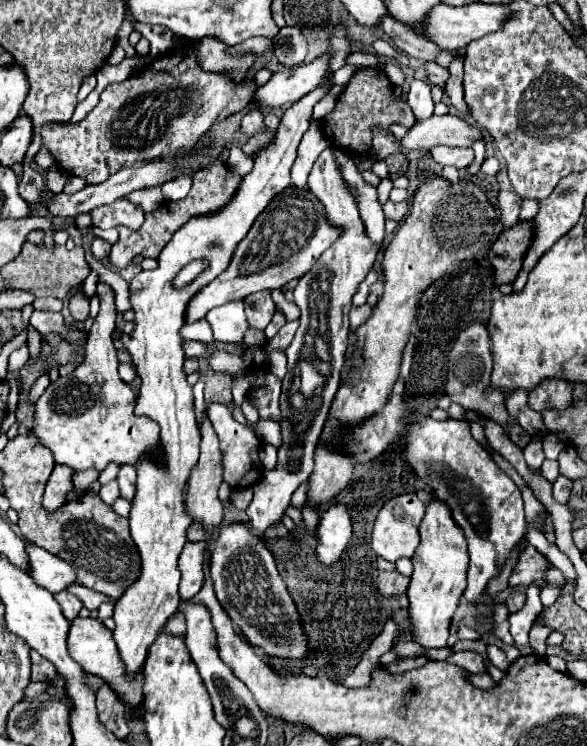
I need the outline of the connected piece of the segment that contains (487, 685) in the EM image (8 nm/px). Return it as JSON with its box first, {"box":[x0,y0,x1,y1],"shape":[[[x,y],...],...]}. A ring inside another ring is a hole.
{"box":[468,673,494,689],"shape":[[[468,673],[468,679],[472,685],[476,685],[480,689],[492,689],[494,687],[494,681],[488,673]]]}

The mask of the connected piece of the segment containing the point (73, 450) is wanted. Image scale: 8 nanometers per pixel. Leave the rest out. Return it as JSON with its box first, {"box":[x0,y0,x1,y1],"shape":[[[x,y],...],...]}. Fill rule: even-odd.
{"box":[34,283,162,471],"shape":[[[98,283],[96,297],[100,299],[100,313],[94,319],[90,329],[90,337],[86,343],[86,361],[70,375],[52,383],[36,403],[36,423],[34,435],[42,445],[46,445],[54,453],[54,461],[68,465],[72,469],[96,469],[104,471],[108,463],[116,465],[136,465],[140,459],[156,459],[162,463],[162,447],[160,447],[160,427],[152,423],[148,417],[136,417],[134,405],[136,395],[118,375],[118,351],[112,341],[112,333],[116,329],[116,309],[114,309],[114,291],[106,283]]]}

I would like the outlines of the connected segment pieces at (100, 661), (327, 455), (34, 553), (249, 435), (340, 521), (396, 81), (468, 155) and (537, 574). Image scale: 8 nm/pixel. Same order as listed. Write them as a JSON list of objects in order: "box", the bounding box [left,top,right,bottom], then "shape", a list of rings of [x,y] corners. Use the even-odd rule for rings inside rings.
[{"box":[68,619,144,713],"shape":[[[74,619],[70,625],[70,633],[68,633],[68,651],[72,655],[72,659],[76,659],[88,673],[104,679],[112,691],[120,697],[120,701],[124,701],[130,709],[138,709],[140,713],[144,711],[144,673],[136,671],[136,675],[132,675],[132,679],[128,679],[128,675],[124,675],[124,663],[120,663],[120,653],[116,651],[116,643],[112,639],[112,633],[104,627],[104,623],[100,619]]]},{"box":[308,447,354,503],"shape":[[[324,447],[316,449],[316,467],[310,475],[308,499],[316,503],[326,503],[334,499],[352,479],[354,461],[338,451],[326,451]]]},{"box":[26,543,76,593],"shape":[[[26,543],[30,557],[30,577],[50,593],[60,593],[76,583],[76,569],[64,559],[48,553],[42,547]]]},{"box":[208,403,260,489],"shape":[[[212,403],[208,407],[208,417],[214,425],[214,431],[220,439],[220,451],[222,451],[222,465],[224,465],[224,481],[232,487],[232,489],[238,489],[240,487],[250,487],[258,481],[260,477],[260,459],[258,459],[258,449],[260,449],[260,441],[258,437],[254,435],[254,431],[242,423],[238,423],[232,415],[232,411],[226,407],[226,405],[220,405],[220,403]]]},{"box":[316,503,352,567],"shape":[[[338,503],[328,509],[328,513],[322,515],[318,523],[318,545],[316,545],[316,557],[322,565],[330,567],[334,565],[342,551],[348,547],[352,537],[352,519],[348,515],[348,509]]]},{"box":[383,64,405,85],"shape":[[[387,64],[385,65],[383,71],[384,73],[386,73],[386,76],[388,77],[388,79],[390,79],[390,82],[393,85],[403,85],[405,77],[398,66]]]},{"box":[430,147,474,169],"shape":[[[432,147],[430,153],[436,163],[452,165],[456,169],[466,169],[474,159],[474,151],[462,147]]]},{"box":[510,545,548,589],"shape":[[[528,545],[524,549],[524,553],[520,555],[518,565],[514,567],[514,573],[510,577],[510,587],[518,587],[524,585],[528,587],[530,583],[536,583],[540,589],[546,583],[546,571],[548,571],[548,561],[542,553],[538,553],[532,545]]]}]

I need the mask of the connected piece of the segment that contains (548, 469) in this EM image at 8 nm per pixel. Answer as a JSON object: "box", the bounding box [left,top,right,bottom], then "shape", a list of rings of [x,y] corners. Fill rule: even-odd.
{"box":[540,459,560,481],"shape":[[[546,459],[546,461],[542,463],[542,467],[540,467],[540,475],[546,477],[548,481],[554,481],[554,479],[560,475],[560,473],[558,473],[558,461],[548,461],[548,459]]]}

